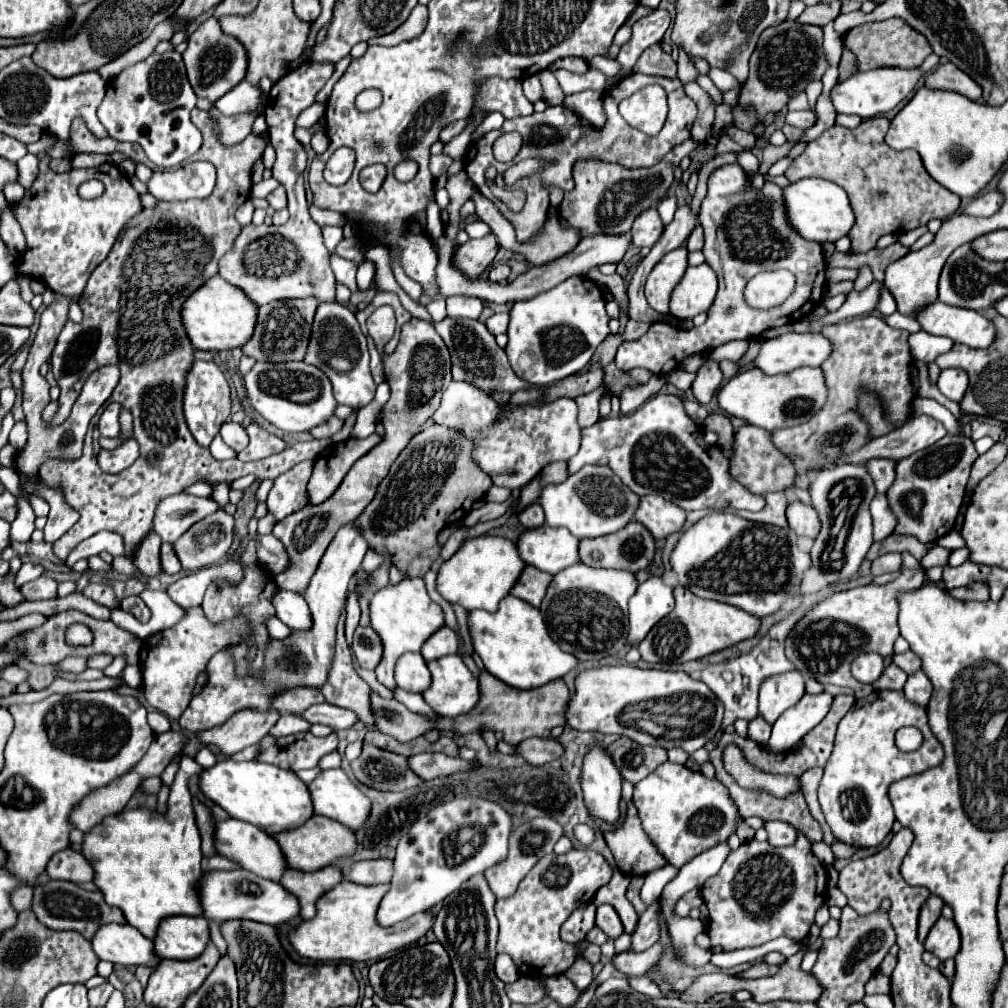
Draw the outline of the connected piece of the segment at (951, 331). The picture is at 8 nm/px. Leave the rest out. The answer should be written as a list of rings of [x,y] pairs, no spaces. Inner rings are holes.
[[[939,300],[923,308],[915,316],[915,320],[929,334],[947,336],[971,348],[989,348],[989,344],[993,344],[995,340],[995,328],[991,320],[987,320],[975,310],[953,308]]]

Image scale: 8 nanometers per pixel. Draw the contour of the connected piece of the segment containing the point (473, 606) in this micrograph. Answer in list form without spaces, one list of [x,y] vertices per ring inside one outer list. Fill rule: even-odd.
[[[479,536],[467,540],[447,562],[443,562],[437,574],[437,590],[447,602],[461,604],[465,610],[495,612],[499,602],[509,596],[513,584],[521,576],[525,562],[521,560],[517,546],[499,536]]]

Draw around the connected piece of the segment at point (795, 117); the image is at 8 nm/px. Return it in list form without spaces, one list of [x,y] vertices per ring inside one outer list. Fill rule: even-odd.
[[[807,110],[807,112],[789,112],[787,114],[787,124],[797,126],[797,128],[811,128],[815,120],[817,120],[817,116],[811,110]]]

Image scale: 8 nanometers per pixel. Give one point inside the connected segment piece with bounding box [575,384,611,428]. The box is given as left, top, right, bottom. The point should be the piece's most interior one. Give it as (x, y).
(587, 405)

